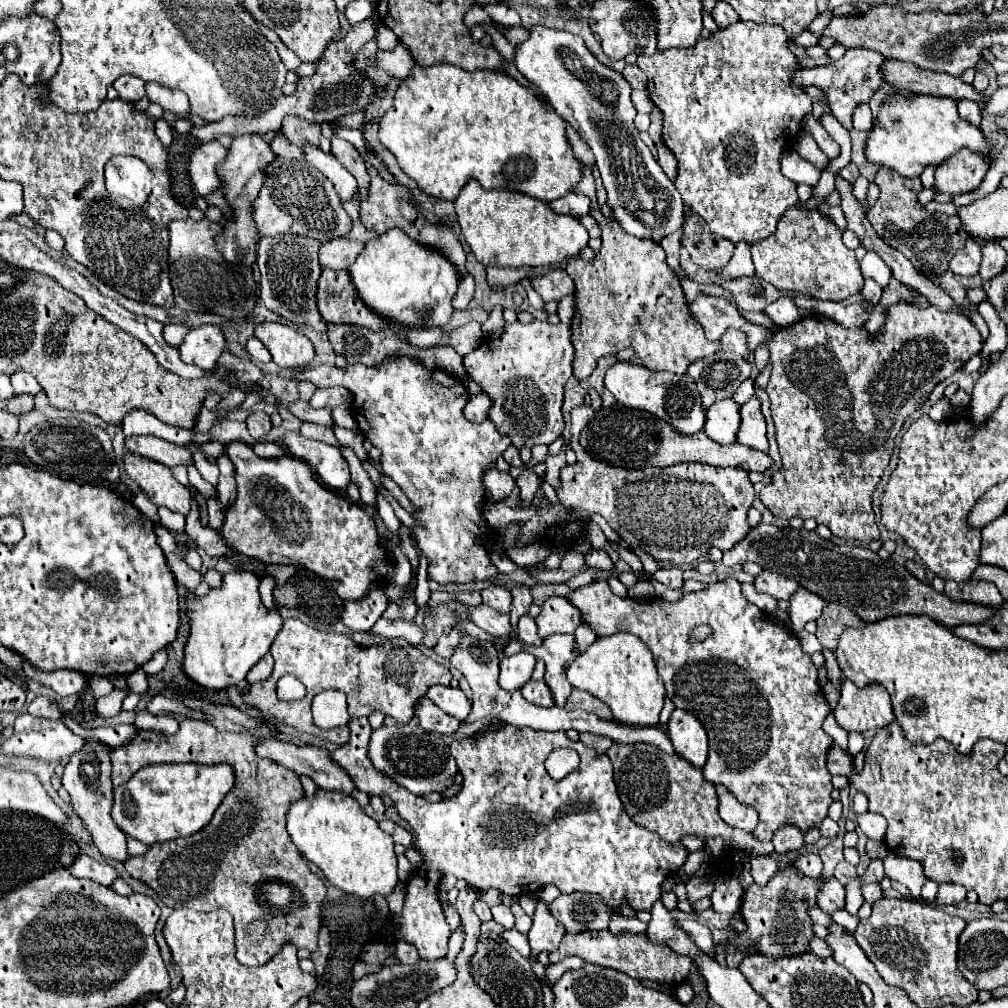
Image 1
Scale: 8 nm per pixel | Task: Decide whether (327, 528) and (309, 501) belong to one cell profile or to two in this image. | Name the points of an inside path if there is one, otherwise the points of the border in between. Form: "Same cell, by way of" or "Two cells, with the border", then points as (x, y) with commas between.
Same cell, by way of (314, 520)

